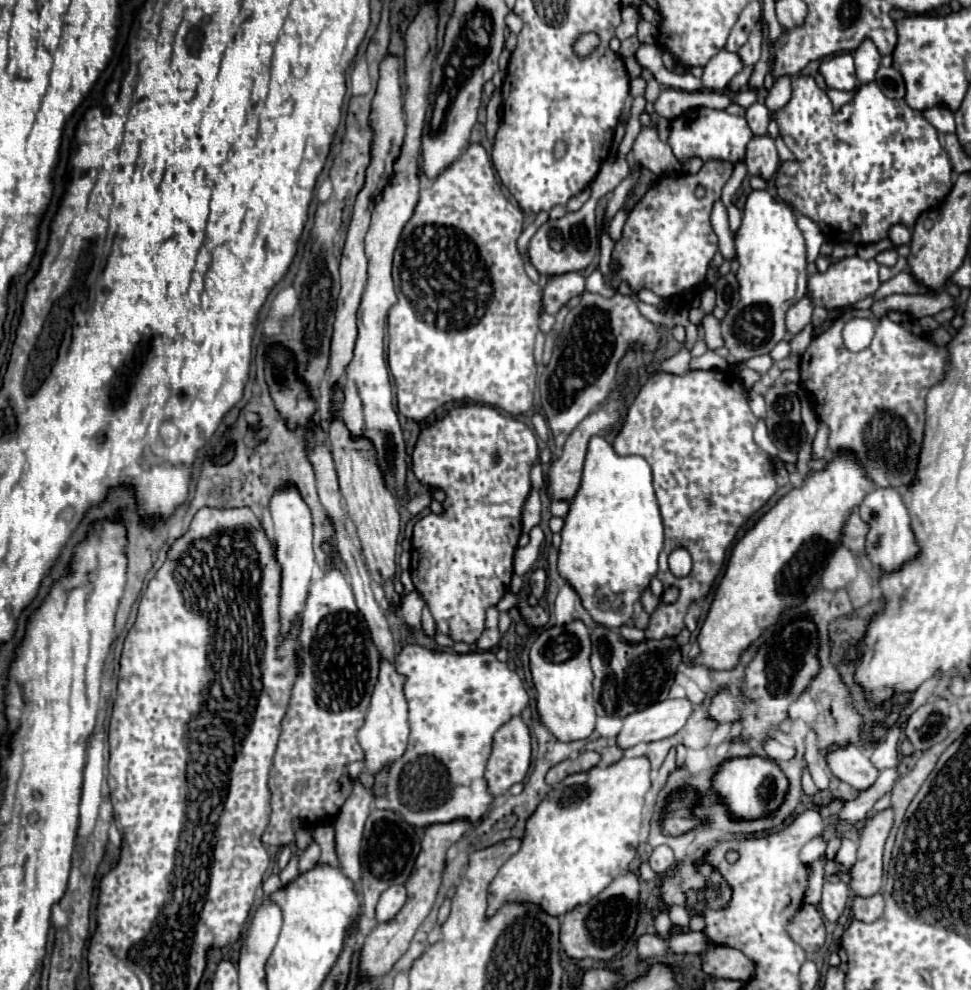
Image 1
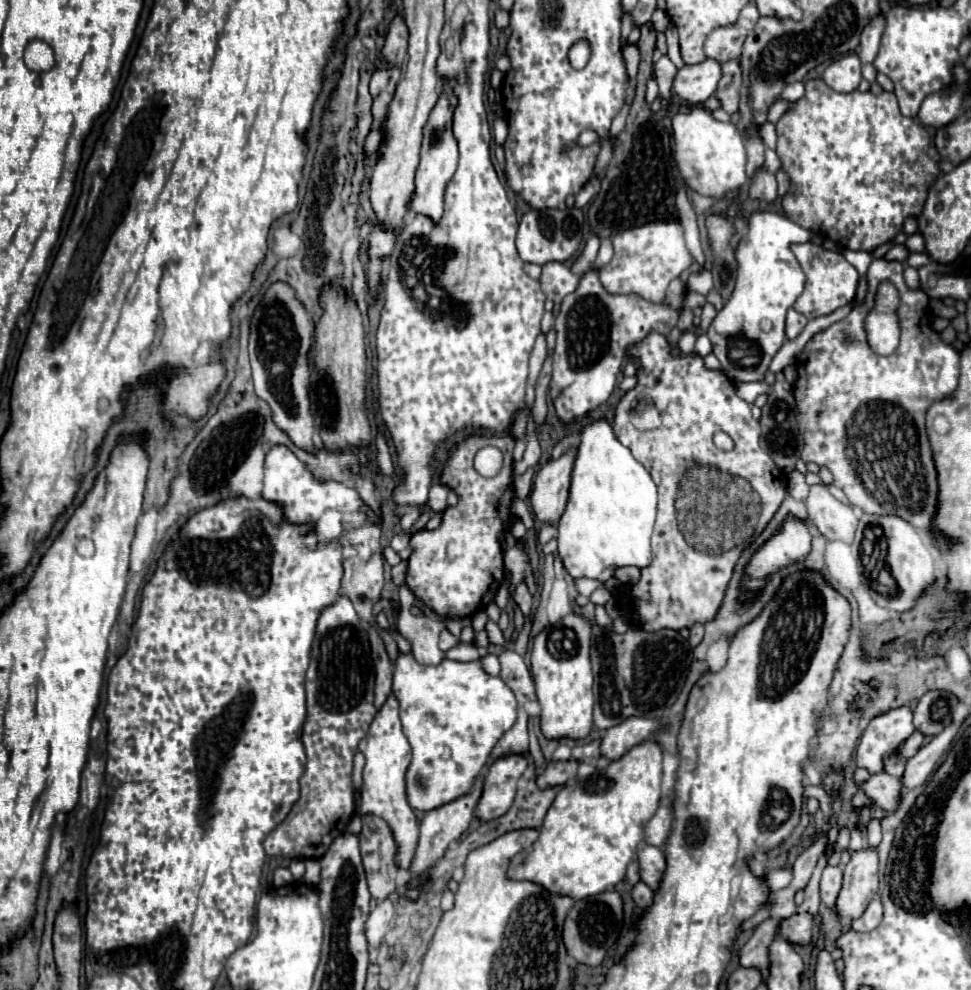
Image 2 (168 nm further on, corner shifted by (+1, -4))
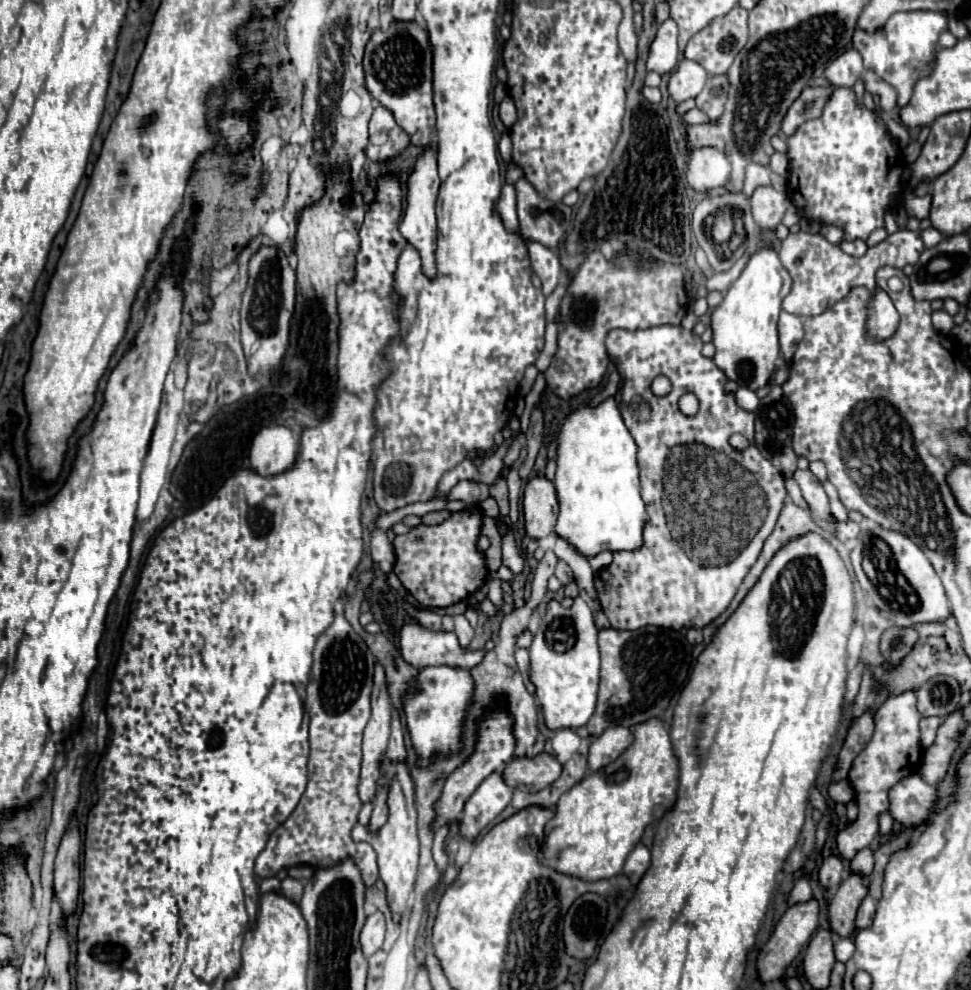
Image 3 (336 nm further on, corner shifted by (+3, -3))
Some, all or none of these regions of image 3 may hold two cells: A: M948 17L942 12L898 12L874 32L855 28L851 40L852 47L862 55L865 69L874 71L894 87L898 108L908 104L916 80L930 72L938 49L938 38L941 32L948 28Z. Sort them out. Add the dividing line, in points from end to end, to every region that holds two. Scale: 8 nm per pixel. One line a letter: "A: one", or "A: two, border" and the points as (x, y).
A: one

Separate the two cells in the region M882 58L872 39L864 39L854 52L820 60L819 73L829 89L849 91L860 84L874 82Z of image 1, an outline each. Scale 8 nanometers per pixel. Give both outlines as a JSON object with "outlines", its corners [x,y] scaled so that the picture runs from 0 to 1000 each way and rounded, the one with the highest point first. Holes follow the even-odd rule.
{"outlines":[[[[890,39],[887,45],[877,53],[877,58],[880,58],[884,85],[900,83],[903,70],[908,65],[909,57],[906,56],[898,39]]],[[[877,53],[859,55],[844,63],[843,74],[854,90],[874,92],[885,87]]]]}

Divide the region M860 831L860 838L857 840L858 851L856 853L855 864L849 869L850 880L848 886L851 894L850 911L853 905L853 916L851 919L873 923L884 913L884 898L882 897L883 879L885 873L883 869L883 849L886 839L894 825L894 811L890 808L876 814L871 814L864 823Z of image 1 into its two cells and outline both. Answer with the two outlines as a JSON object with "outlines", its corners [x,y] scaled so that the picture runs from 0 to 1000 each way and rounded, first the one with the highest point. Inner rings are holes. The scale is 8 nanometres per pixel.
{"outlines":[[[[917,816],[897,822],[886,839],[881,873],[874,878],[873,895],[876,906],[897,906],[909,897],[909,858],[921,833]]],[[[903,901],[897,906],[876,906],[875,920],[878,914],[878,925],[876,928],[899,932],[903,930],[910,922],[910,907],[908,901]]]]}

